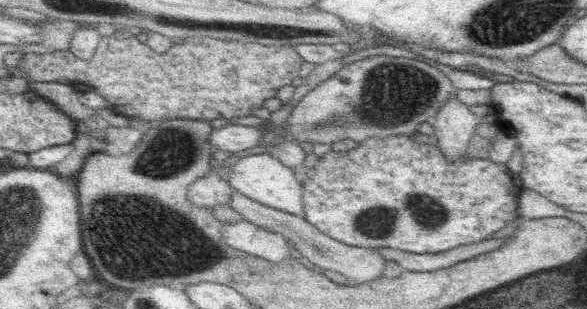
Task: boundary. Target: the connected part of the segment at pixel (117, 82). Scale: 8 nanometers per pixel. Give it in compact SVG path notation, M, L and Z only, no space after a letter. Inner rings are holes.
M127 29L103 32L90 60L82 60L69 50L57 50L50 54L22 54L18 66L28 82L60 82L79 89L98 88L98 94L108 101L108 106L126 118L142 119L152 123L174 118L212 121L214 118L252 116L252 110L261 108L264 100L275 97L278 88L293 85L300 80L298 72L305 61L292 45L266 46L240 44L230 40L212 38L188 38L180 46L172 46L166 54L152 52Z

